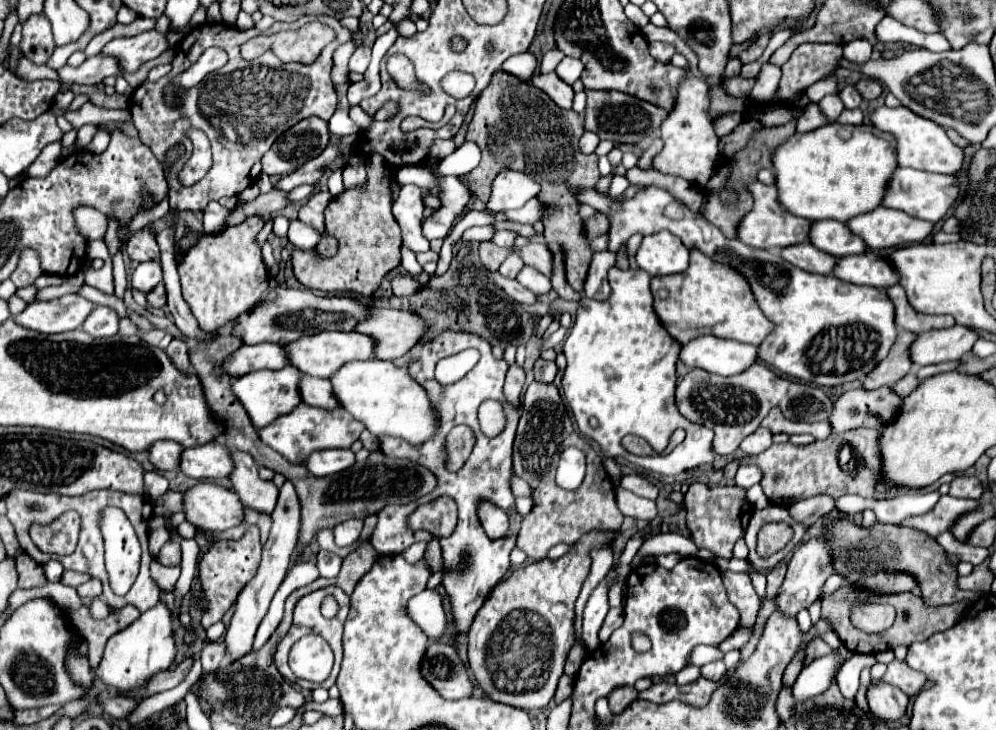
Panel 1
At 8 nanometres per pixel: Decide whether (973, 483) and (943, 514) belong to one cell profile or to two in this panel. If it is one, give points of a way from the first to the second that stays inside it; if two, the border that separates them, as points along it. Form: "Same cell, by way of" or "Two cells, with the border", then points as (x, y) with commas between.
Two cells, with the border (949, 495), (953, 496), (954, 498), (979, 500)

